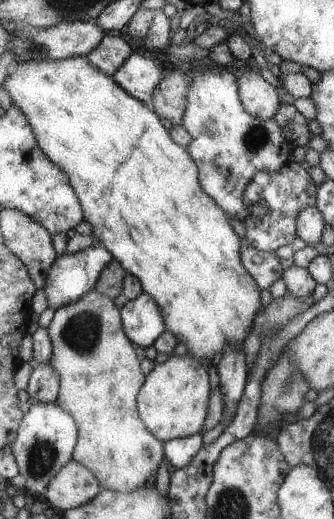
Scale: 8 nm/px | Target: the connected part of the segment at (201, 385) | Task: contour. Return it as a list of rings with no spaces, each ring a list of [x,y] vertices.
[[[172,354],[164,363],[156,363],[138,394],[138,405],[147,428],[159,440],[170,441],[188,437],[204,430],[210,409],[210,396],[214,388],[209,368],[191,354]]]

